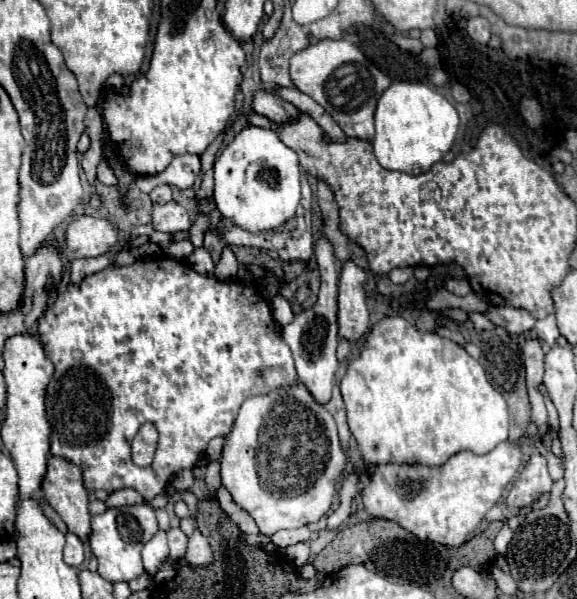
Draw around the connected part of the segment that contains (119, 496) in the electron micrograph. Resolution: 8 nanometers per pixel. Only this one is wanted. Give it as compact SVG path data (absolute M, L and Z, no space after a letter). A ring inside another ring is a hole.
M118 489L118 491L112 491L108 495L108 499L104 501L106 507L126 507L126 505L140 505L144 503L144 497L136 491L136 489Z

